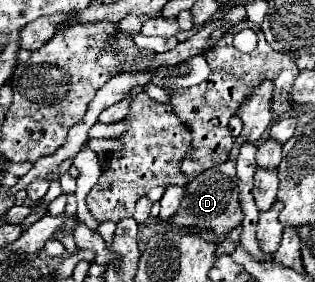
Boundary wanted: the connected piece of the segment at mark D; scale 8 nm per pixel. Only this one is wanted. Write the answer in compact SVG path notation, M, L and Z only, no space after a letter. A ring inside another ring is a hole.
M227 159L225 163L201 173L187 185L187 193L181 201L181 209L171 217L175 225L195 227L195 229L213 229L217 235L225 235L229 229L243 221L239 195L229 195L229 183L235 181L235 161Z

